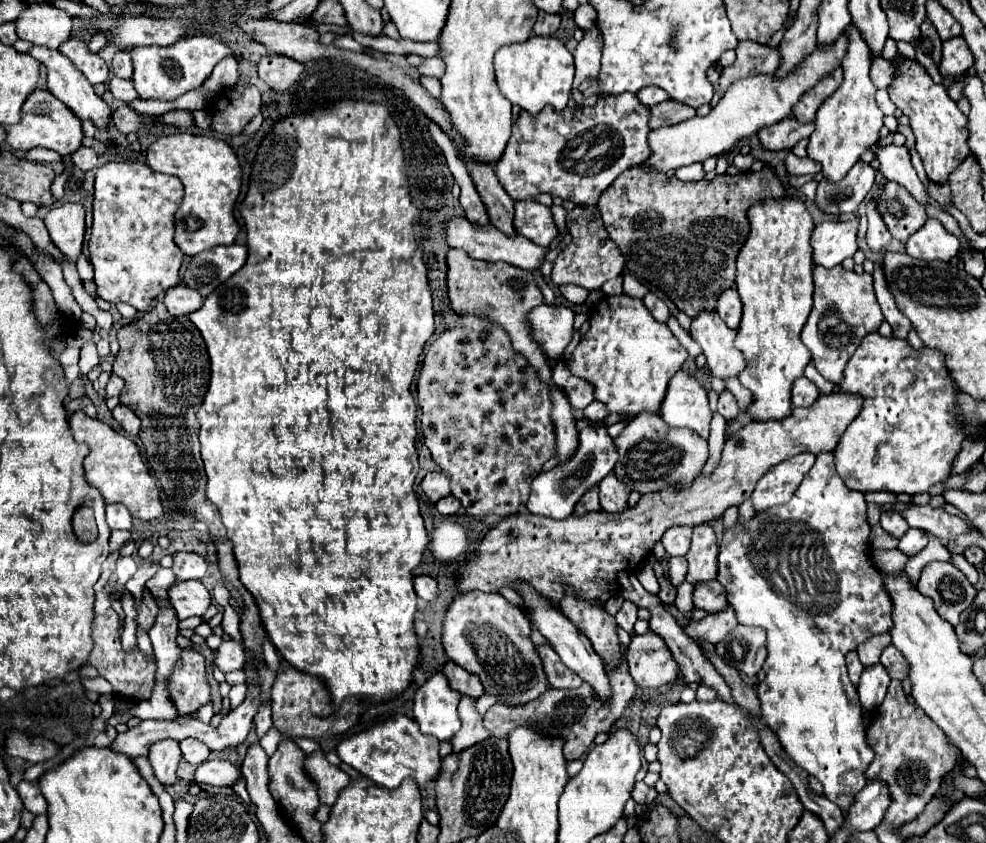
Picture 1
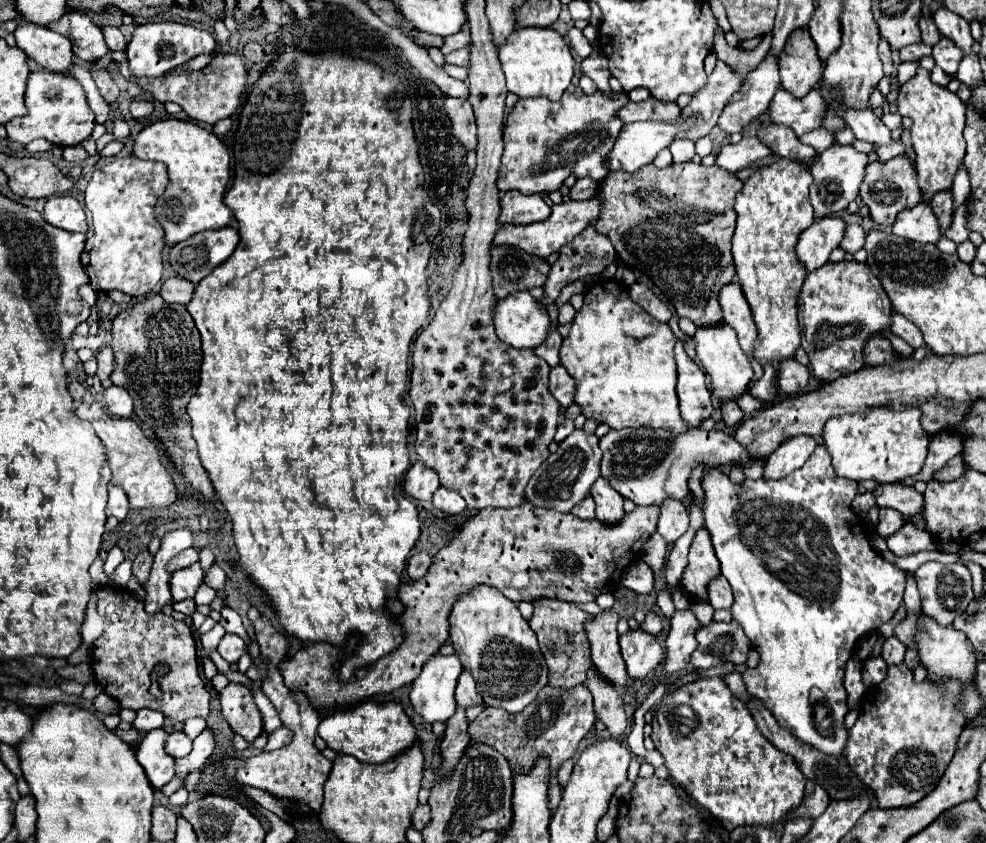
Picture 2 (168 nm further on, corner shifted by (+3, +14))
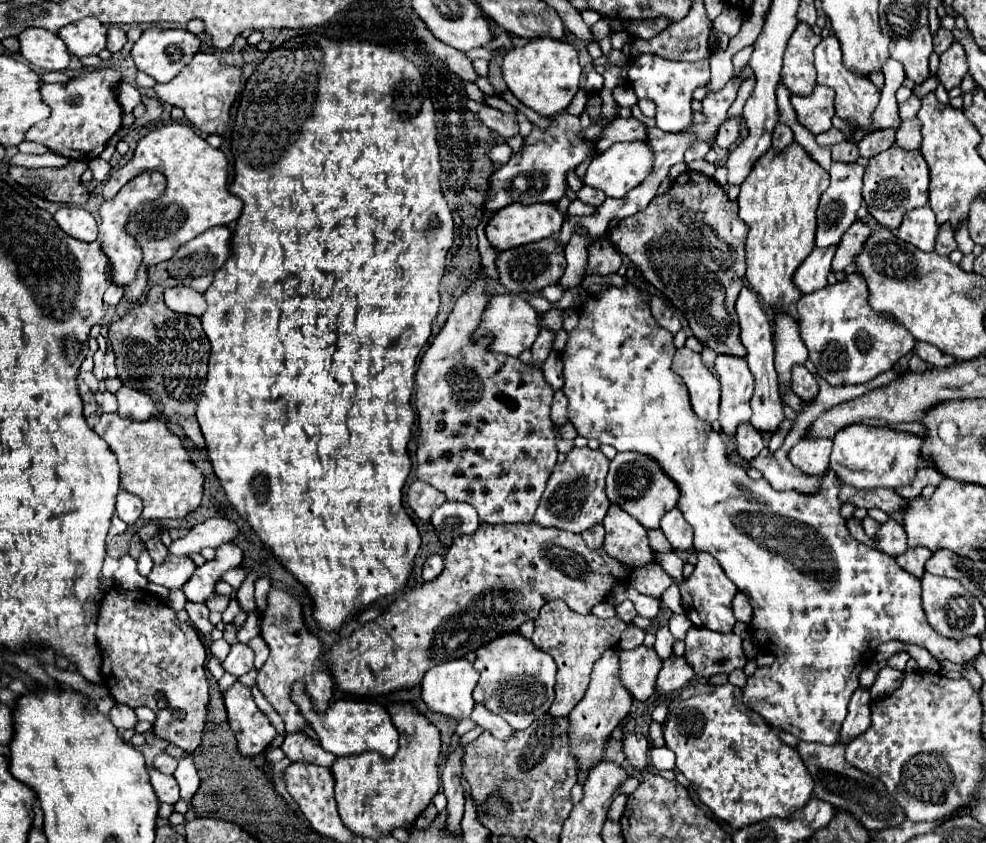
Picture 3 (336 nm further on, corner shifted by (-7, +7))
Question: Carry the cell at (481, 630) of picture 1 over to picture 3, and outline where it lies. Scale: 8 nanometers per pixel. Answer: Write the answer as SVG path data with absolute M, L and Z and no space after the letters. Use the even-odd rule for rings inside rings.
M519 631L513 633L505 633L489 643L485 643L483 647L479 647L475 651L477 659L475 659L475 669L479 671L479 681L477 687L473 691L473 699L475 703L483 703L489 711L495 711L497 715L501 715L513 729L525 729L529 727L541 713L547 713L553 697L555 697L555 673L557 673L557 665L553 661L553 657L549 653L543 653L543 649L535 647L533 641L529 637L523 637Z

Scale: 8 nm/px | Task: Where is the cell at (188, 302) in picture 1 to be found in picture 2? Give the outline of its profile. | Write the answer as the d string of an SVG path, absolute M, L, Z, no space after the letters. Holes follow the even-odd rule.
M173 276L163 282L159 294L167 304L187 304L193 296L193 290L195 290L195 286L189 280Z

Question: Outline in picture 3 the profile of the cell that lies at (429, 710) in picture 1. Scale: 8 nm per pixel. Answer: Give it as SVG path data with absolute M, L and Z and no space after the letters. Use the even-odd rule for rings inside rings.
M455 659L451 663L439 663L435 667L431 667L431 671L427 671L423 683L421 683L421 699L425 701L425 705L441 715L453 717L453 719L467 719L475 707L473 701L473 689L475 683L479 679L479 673L473 669L473 665L467 659Z

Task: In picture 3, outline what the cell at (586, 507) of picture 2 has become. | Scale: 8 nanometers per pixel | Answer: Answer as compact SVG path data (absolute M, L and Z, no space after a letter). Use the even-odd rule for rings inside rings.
M597 523L597 525L593 525L589 531L583 531L581 535L583 535L583 539L585 539L585 543L587 543L589 547L599 547L599 545L603 545L605 531L603 531L603 525Z

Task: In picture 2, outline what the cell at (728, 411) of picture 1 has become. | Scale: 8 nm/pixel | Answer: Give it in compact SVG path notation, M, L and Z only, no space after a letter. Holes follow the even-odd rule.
M727 402L721 406L721 412L723 412L723 422L729 426L729 428L735 428L737 424L741 424L741 420L745 418L743 410L737 406L737 402Z

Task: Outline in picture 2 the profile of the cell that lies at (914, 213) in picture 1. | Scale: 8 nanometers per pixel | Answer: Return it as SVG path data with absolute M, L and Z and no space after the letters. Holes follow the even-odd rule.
M905 154L895 156L887 162L871 160L865 168L865 178L859 186L859 196L865 202L865 206L869 208L869 214L873 218L873 222L891 226L895 222L895 216L901 210L913 208L915 204L921 202L921 190L917 186L917 172L915 172L911 160Z

